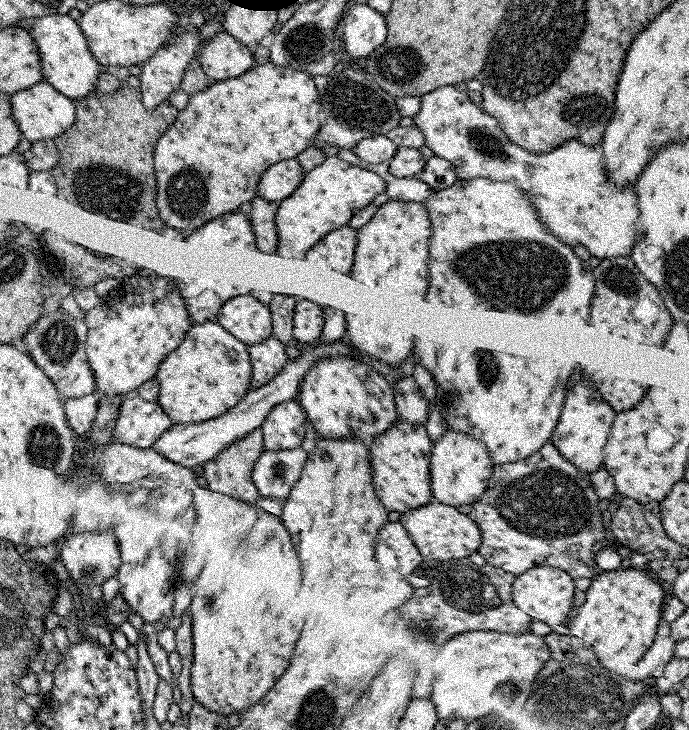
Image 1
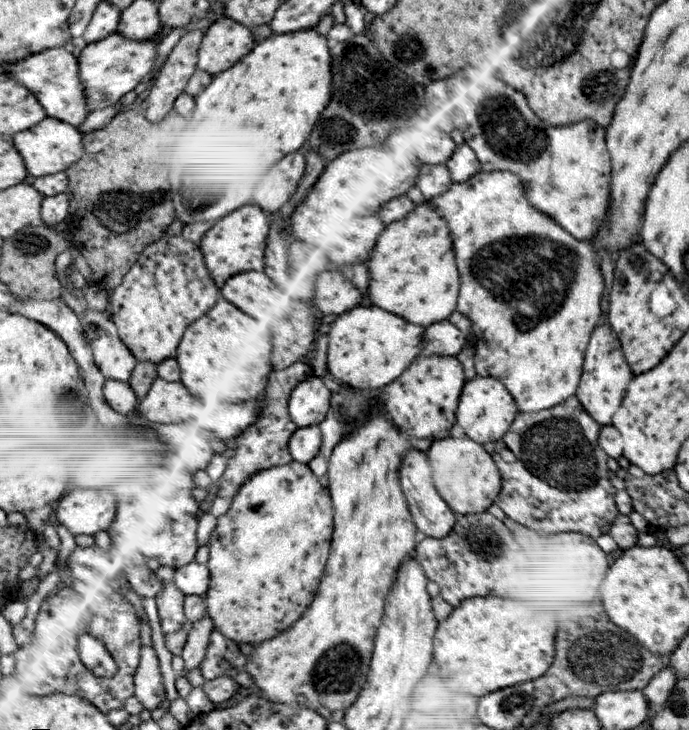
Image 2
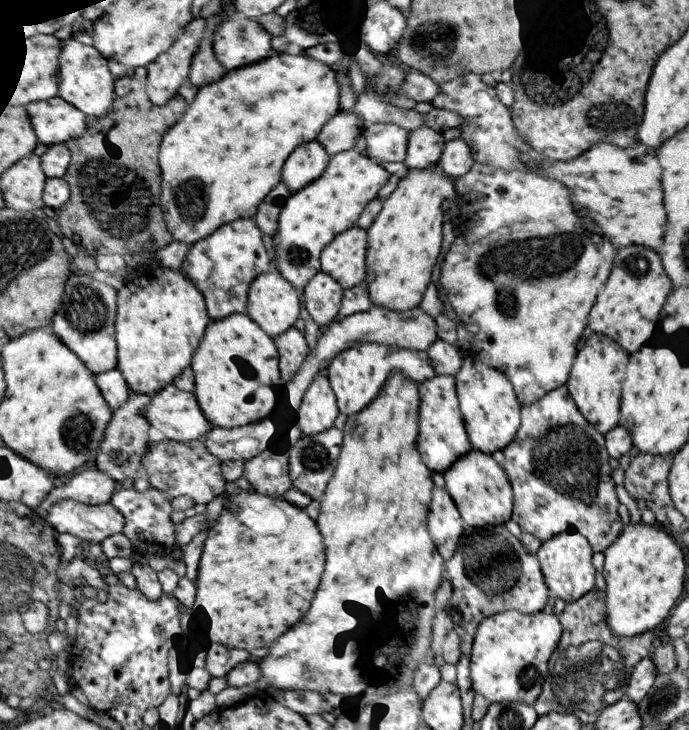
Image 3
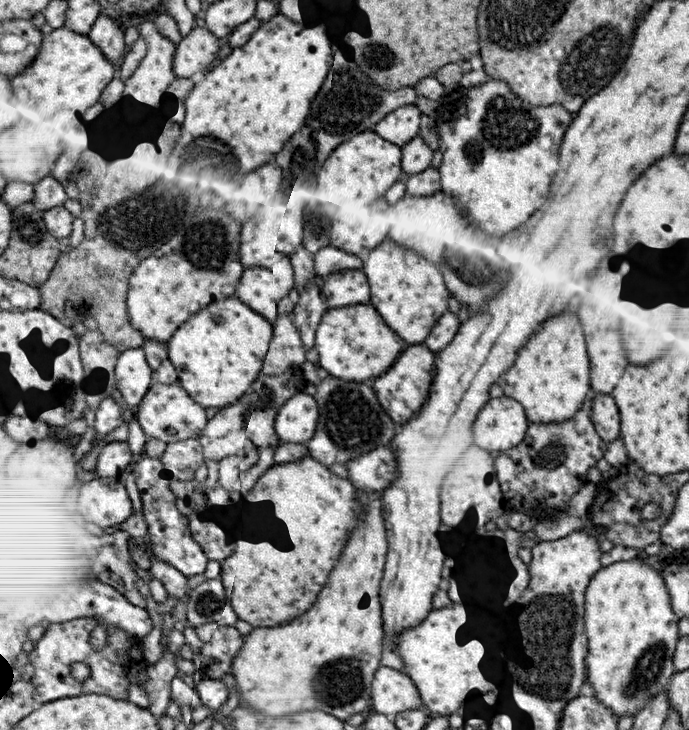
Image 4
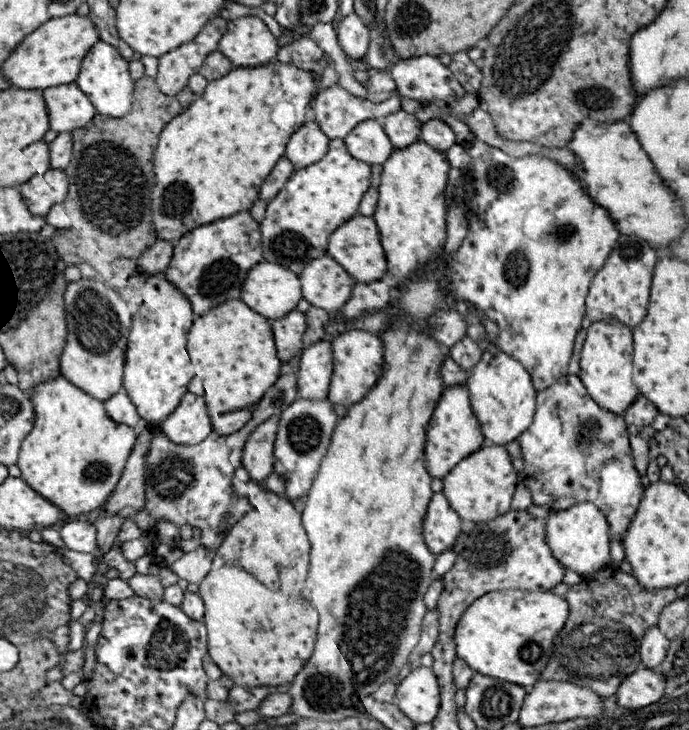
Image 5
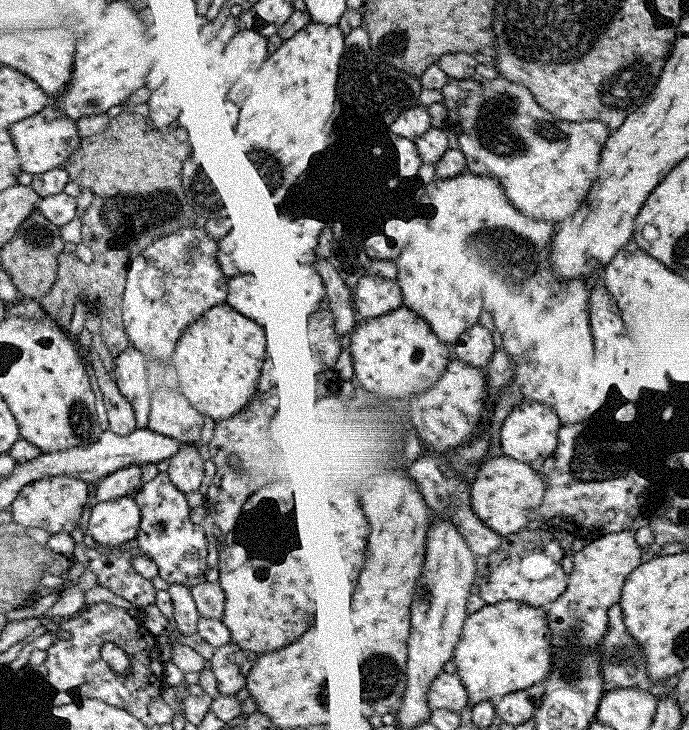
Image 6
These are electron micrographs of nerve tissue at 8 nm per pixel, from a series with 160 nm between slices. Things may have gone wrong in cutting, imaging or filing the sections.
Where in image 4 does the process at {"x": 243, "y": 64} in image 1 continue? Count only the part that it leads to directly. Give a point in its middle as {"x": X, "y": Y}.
{"x": 196, "y": 52}

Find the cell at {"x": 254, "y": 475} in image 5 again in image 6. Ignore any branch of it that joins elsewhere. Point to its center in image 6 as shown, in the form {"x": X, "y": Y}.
{"x": 247, "y": 435}

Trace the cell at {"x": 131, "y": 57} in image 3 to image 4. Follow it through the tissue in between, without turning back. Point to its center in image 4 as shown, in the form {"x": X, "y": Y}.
{"x": 67, "y": 77}

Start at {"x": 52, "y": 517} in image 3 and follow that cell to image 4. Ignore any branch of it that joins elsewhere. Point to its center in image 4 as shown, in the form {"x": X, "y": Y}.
{"x": 104, "y": 502}

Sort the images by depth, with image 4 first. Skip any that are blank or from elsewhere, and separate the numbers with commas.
4, 6, 2, 1, 3, 5

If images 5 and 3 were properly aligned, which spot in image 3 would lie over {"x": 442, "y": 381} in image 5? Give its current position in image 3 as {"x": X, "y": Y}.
{"x": 433, "y": 384}

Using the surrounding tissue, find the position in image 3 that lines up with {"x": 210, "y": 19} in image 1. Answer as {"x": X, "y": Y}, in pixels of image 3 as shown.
{"x": 212, "y": 5}

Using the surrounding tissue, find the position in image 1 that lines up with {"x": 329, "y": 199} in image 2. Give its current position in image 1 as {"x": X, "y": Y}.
{"x": 315, "y": 201}

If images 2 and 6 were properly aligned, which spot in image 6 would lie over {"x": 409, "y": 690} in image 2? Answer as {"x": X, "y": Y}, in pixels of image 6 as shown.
{"x": 442, "y": 687}

